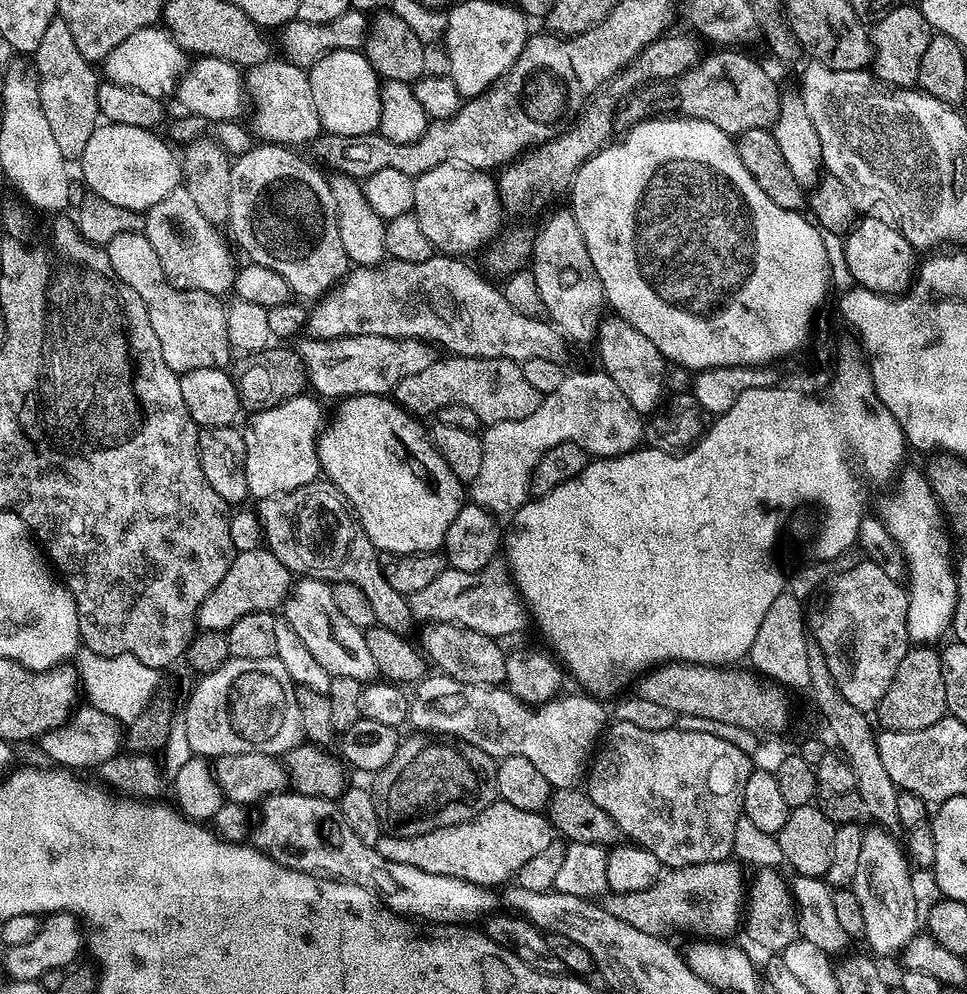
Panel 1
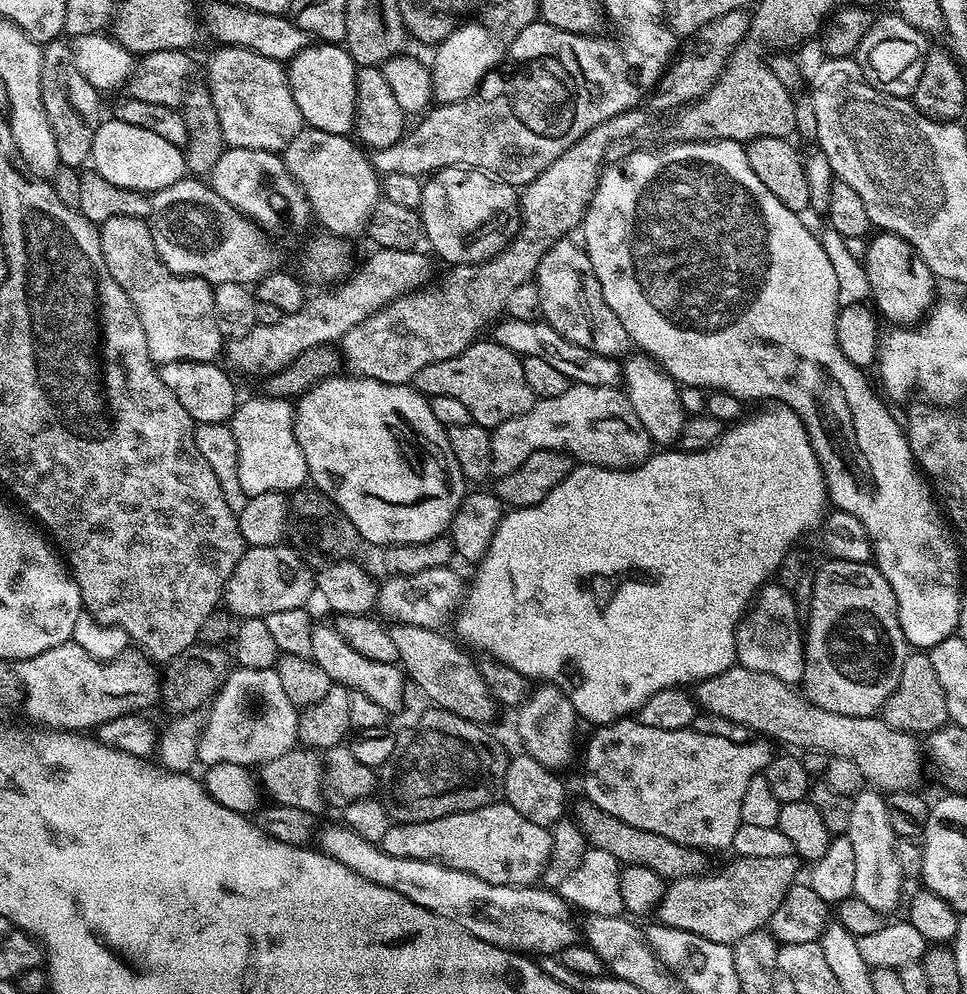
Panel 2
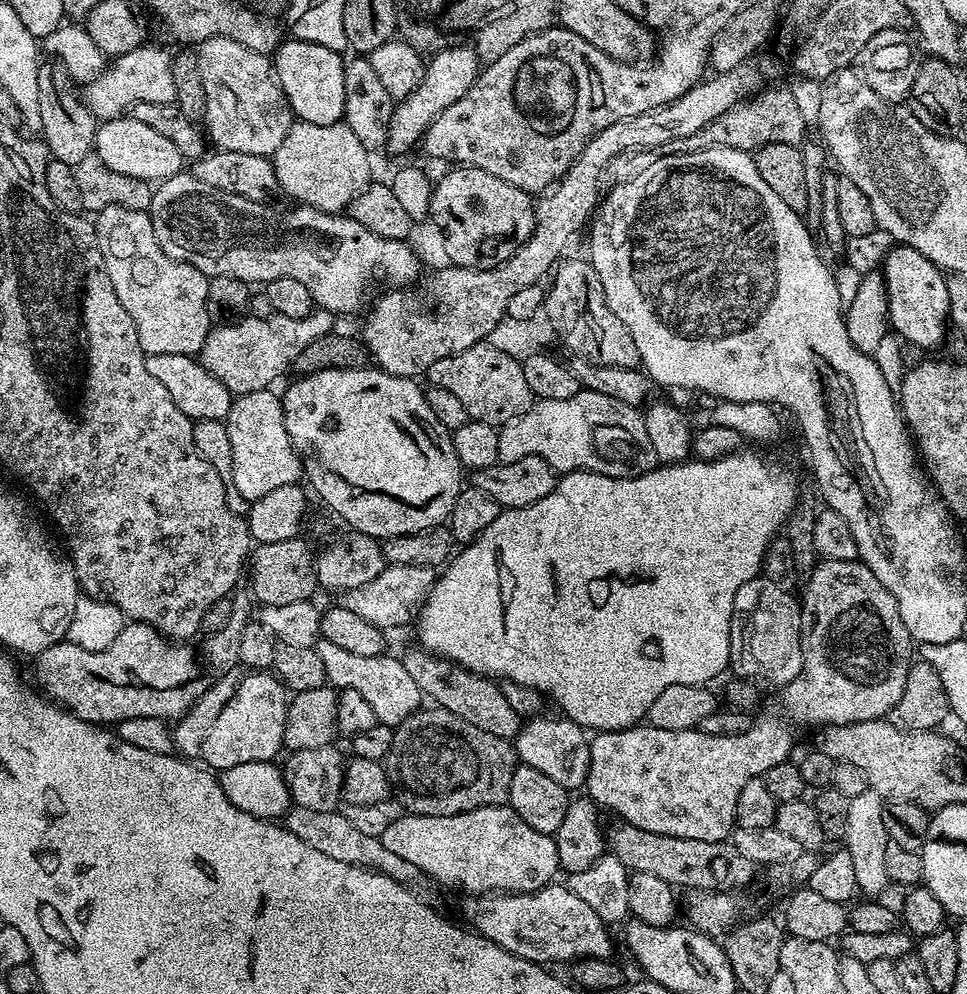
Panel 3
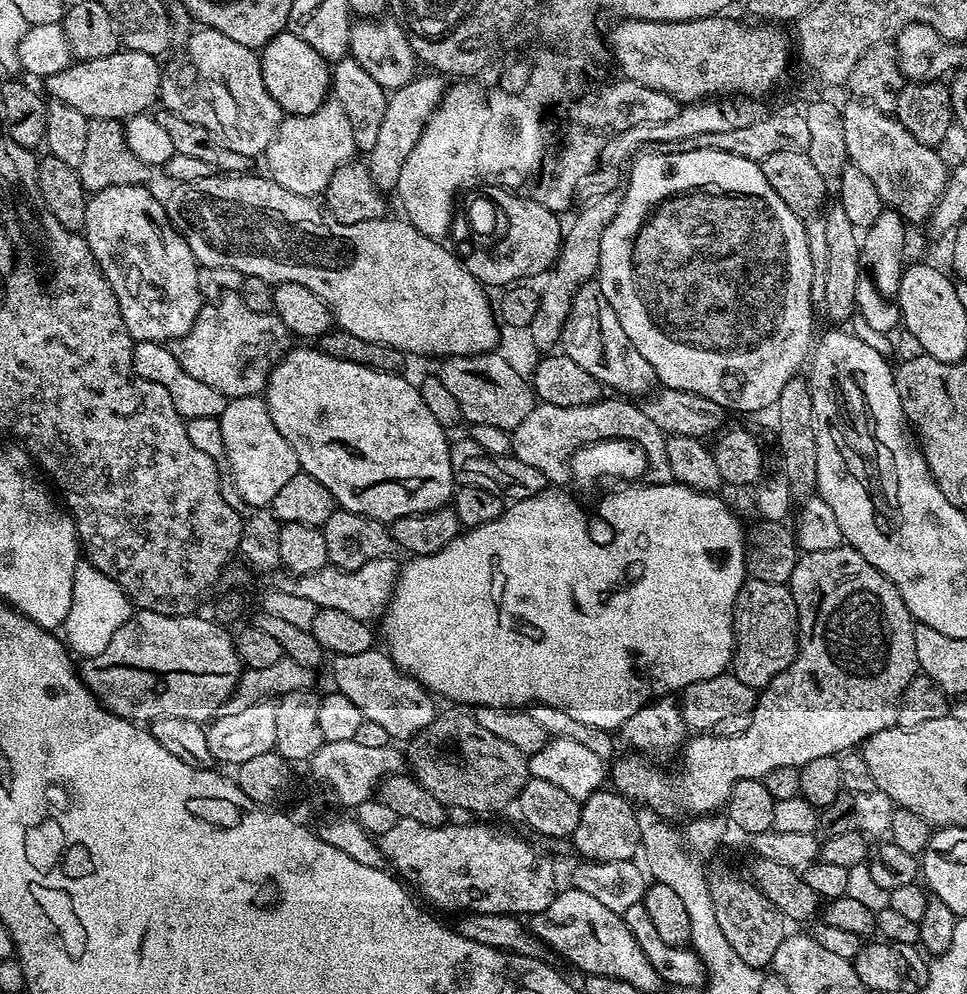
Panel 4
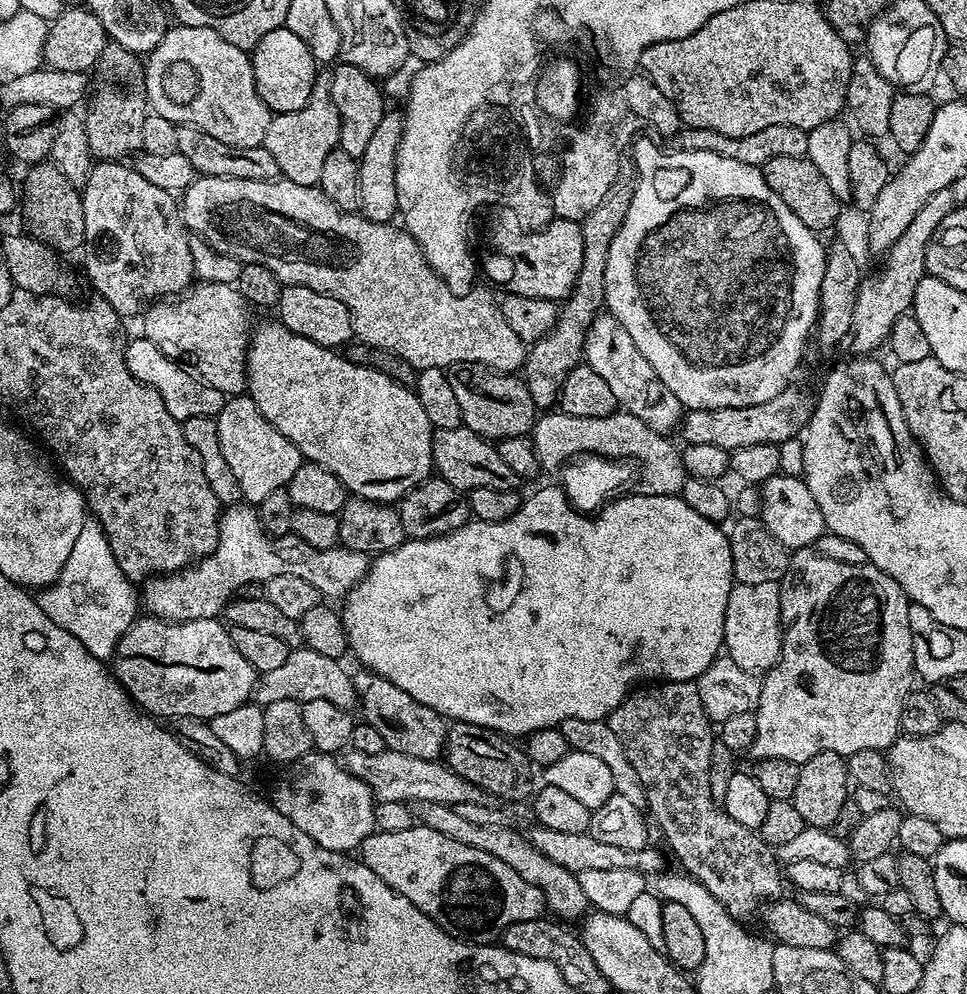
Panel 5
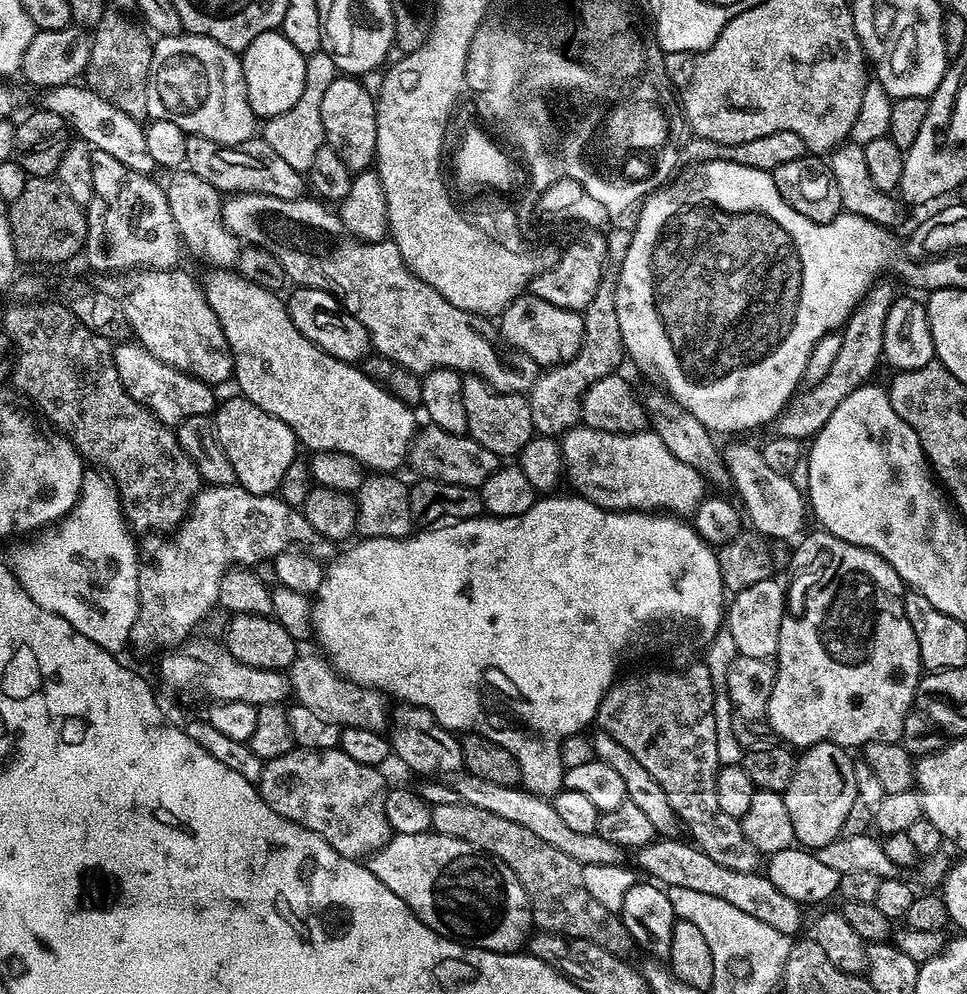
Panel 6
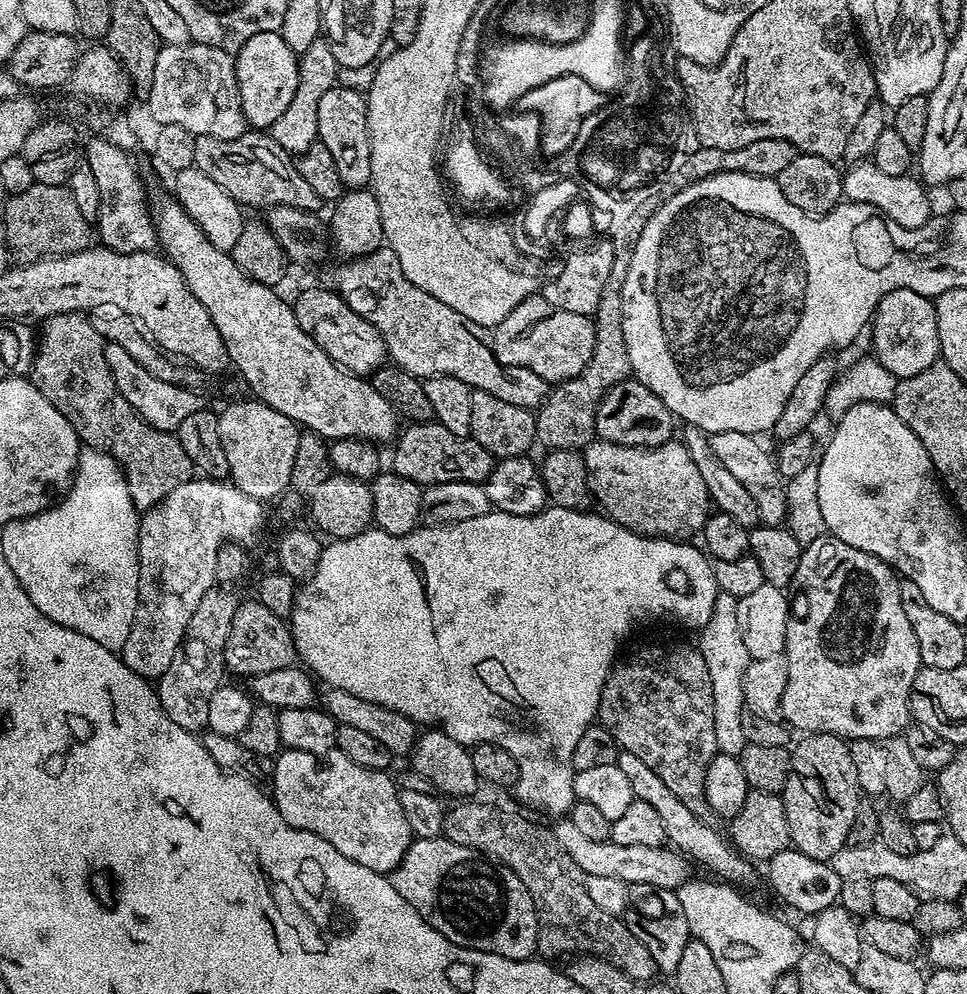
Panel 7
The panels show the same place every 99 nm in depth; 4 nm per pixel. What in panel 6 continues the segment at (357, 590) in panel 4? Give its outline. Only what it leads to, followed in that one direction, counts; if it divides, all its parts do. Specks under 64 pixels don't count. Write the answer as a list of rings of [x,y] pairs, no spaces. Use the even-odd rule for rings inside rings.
[[[236,484],[217,488],[205,487],[196,495],[192,511],[188,513],[175,535],[163,538],[161,535],[152,534],[139,541],[138,618],[134,618],[131,643],[140,648],[161,647],[162,650],[185,643],[193,635],[192,627],[202,623],[204,615],[212,607],[217,607],[218,586],[229,569],[237,566],[257,566],[256,564],[262,563],[263,560],[271,562],[278,554],[291,548],[304,552],[319,562],[331,561],[338,552],[333,541],[327,540],[322,534],[318,534],[318,530],[314,530],[314,526],[310,526],[300,508],[286,505],[276,494],[250,494],[250,490]]]

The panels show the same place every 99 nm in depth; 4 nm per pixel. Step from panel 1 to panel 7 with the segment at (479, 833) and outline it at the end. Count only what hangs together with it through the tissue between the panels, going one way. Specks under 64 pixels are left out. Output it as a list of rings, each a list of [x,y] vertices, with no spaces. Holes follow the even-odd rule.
[[[413,839],[412,845],[406,850],[402,862],[390,874],[394,890],[422,914],[438,934],[450,938],[463,948],[482,950],[490,954],[498,954],[511,960],[531,960],[537,955],[536,940],[540,937],[538,914],[526,886],[506,865],[493,862],[472,848],[458,846],[458,842],[439,840]]]

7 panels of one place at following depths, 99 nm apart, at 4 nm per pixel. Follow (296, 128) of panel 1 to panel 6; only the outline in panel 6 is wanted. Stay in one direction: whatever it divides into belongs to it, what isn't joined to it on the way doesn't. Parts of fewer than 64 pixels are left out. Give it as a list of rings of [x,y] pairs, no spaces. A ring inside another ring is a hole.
[[[161,36],[153,43],[150,74],[148,75],[148,97],[146,106],[152,120],[165,119],[180,126],[190,136],[210,138],[219,144],[241,144],[253,139],[258,132],[258,118],[250,106],[246,94],[241,57],[226,46],[211,40],[209,36]]]

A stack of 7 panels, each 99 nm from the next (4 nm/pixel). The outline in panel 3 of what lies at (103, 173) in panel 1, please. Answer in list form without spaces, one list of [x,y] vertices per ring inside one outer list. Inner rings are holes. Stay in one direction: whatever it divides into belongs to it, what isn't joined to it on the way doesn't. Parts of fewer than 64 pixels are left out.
[[[131,116],[103,121],[97,127],[94,150],[96,155],[102,158],[103,162],[110,166],[112,170],[116,170],[120,174],[126,174],[128,177],[136,177],[139,180],[149,182],[159,182],[176,176],[184,166],[184,159],[177,147],[170,141],[170,138],[165,138],[163,134]]]

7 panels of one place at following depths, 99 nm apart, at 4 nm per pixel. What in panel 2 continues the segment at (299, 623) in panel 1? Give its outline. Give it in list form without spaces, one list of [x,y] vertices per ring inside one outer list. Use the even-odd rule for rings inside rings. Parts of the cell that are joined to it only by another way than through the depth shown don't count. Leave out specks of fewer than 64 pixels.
[[[317,623],[313,627],[311,659],[322,666],[326,674],[330,674],[333,684],[343,684],[353,692],[361,692],[368,698],[374,698],[374,702],[381,704],[390,714],[396,714],[404,704],[405,673],[396,664],[374,662],[363,654],[358,654],[358,650],[354,650],[354,646],[350,646],[350,642],[346,642],[346,638],[342,638],[342,634],[331,623]]]

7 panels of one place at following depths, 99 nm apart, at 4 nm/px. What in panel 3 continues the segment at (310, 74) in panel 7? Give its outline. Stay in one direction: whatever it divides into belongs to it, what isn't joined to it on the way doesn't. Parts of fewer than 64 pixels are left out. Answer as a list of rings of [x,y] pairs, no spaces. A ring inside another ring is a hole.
[[[301,120],[293,123],[270,162],[276,171],[283,195],[293,196],[296,199],[293,201],[301,205],[340,214],[373,179],[368,156],[369,149],[358,142],[358,137],[348,124],[341,122],[330,126],[314,126],[314,122]]]

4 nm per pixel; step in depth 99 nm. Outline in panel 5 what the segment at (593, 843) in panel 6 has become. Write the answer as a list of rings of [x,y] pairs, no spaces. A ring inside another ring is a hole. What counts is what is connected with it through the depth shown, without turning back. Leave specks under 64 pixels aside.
[[[386,750],[382,754],[362,754],[361,752],[345,751],[342,763],[350,774],[362,778],[366,786],[370,786],[372,795],[379,802],[442,802],[443,804],[457,804],[458,802],[485,803],[486,793],[474,782],[466,782],[454,770],[448,768],[447,763],[439,759],[410,758],[410,754]]]

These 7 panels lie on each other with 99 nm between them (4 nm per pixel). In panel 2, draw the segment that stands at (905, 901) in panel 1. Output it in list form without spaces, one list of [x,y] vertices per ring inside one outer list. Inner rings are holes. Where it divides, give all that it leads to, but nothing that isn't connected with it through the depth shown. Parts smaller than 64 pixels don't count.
[[[865,790],[852,797],[850,826],[846,835],[850,838],[850,846],[854,846],[854,895],[874,906],[874,910],[889,914],[900,904],[906,877],[896,852],[898,837],[894,826],[890,826],[888,801],[879,791]]]

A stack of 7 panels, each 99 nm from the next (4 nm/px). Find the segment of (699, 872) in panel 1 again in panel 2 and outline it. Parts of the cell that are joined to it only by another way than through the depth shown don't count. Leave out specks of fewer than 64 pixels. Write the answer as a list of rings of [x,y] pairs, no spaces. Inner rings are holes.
[[[795,855],[782,858],[746,858],[736,856],[729,864],[721,866],[717,872],[705,870],[699,876],[687,876],[671,881],[664,889],[664,897],[654,909],[654,916],[661,924],[674,930],[686,930],[690,934],[698,934],[698,938],[710,938],[710,942],[722,942],[735,946],[746,934],[761,931],[771,921],[774,910],[786,898],[786,894],[797,883]]]

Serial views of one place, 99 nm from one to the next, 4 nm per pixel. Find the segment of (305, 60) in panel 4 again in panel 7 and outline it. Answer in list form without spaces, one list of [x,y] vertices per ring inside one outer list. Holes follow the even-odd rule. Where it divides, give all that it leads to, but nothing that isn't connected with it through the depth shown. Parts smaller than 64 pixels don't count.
[[[267,32],[266,34],[254,34],[246,43],[240,45],[239,52],[235,53],[234,63],[236,65],[236,89],[240,95],[240,105],[245,121],[253,129],[271,129],[278,118],[286,111],[286,106],[290,106],[291,99],[294,98],[294,90],[298,88],[298,56],[286,46],[286,42],[281,38],[279,32]]]

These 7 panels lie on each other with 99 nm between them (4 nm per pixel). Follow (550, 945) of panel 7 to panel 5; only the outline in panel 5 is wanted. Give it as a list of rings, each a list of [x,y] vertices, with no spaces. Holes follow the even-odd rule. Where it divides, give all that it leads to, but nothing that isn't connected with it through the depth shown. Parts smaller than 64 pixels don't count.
[[[425,800],[415,801],[414,816],[419,823],[426,825],[430,830],[438,830],[438,834],[446,834],[446,838],[454,838],[454,842],[463,842],[466,846],[474,846],[474,850],[486,850],[486,854],[490,854],[494,858],[502,858],[502,862],[506,862],[506,866],[510,866],[510,870],[522,874],[522,878],[526,878],[526,882],[538,886],[538,890],[542,890],[547,911],[553,917],[564,922],[572,922],[568,920],[576,919],[579,921],[589,911],[590,905],[586,894],[582,894],[579,875],[566,870],[566,866],[558,866],[558,862],[550,862],[550,858],[546,858],[546,854],[539,852],[527,838],[521,833],[519,836],[514,829],[508,828],[509,826],[498,824],[478,826],[477,823],[470,822],[467,818],[458,815],[452,809],[451,804],[426,802]]]

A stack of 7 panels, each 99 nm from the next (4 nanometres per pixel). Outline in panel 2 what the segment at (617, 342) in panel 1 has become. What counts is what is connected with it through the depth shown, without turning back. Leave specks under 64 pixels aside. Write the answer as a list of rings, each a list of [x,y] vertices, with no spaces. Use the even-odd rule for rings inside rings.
[[[639,350],[625,355],[622,360],[622,391],[634,414],[638,414],[638,422],[642,422],[646,434],[650,434],[653,445],[672,446],[679,441],[686,419],[684,400],[680,397],[682,388],[657,360]]]

